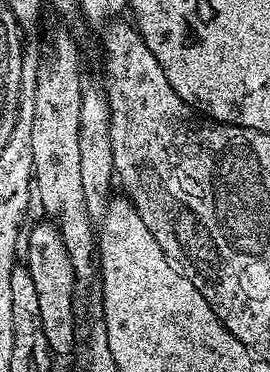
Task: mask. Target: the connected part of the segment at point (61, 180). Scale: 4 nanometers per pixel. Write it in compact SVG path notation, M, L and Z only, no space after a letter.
M56 34L52 38L52 46L56 51L48 62L48 67L40 74L36 82L36 91L31 95L34 100L34 124L30 132L32 145L32 176L34 184L42 196L47 217L55 221L62 232L62 244L66 244L66 252L70 252L70 264L74 264L74 272L81 283L93 281L94 259L98 254L98 242L94 235L94 219L86 208L85 193L82 192L81 157L79 156L79 106L82 93L80 84L80 50L76 42L68 34Z

